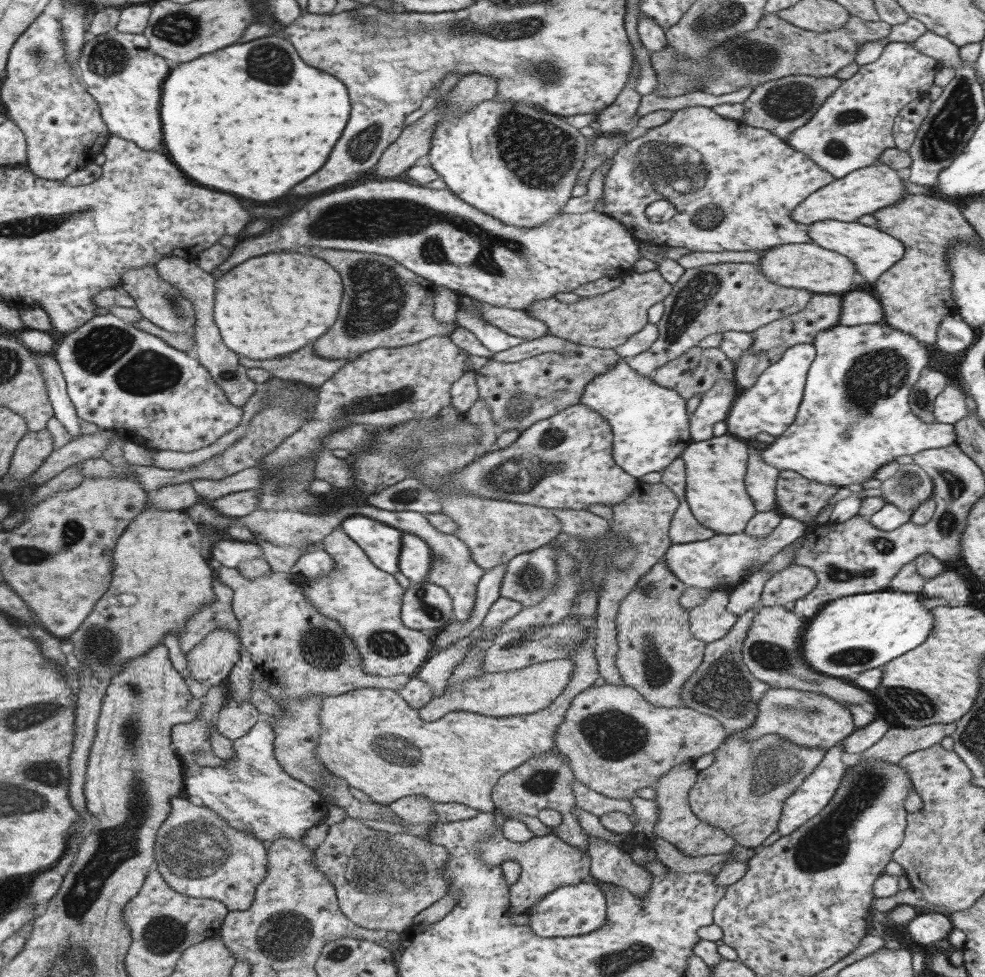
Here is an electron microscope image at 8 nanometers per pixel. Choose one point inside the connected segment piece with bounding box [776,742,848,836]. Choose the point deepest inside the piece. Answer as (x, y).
(814, 792)

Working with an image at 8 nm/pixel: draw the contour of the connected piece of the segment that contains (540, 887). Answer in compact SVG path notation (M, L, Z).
M495 815L493 833L487 839L477 843L475 854L481 862L485 862L489 866L500 865L505 860L515 860L520 866L517 880L508 885L509 914L525 914L527 909L533 907L535 901L539 901L557 887L579 883L595 883L601 889L602 894L613 887L613 883L595 880L589 874L590 858L583 852L579 852L577 848L563 842L561 838L557 838L557 835L552 833L542 837L534 836L522 843L511 842L505 835L504 827L506 823L507 820L503 815Z

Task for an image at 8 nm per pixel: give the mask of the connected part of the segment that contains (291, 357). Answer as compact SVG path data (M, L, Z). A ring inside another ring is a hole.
M303 346L299 352L287 354L283 360L281 358L251 360L237 355L237 362L246 368L261 367L277 379L301 381L309 386L318 387L341 366L345 366L349 359L325 359L313 353L311 346Z

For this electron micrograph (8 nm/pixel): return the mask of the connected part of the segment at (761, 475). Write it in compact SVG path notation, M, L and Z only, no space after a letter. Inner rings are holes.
M754 440L749 441L748 445L748 460L743 478L745 489L753 500L756 512L769 512L776 505L774 491L779 470L761 459L761 450L765 445Z

